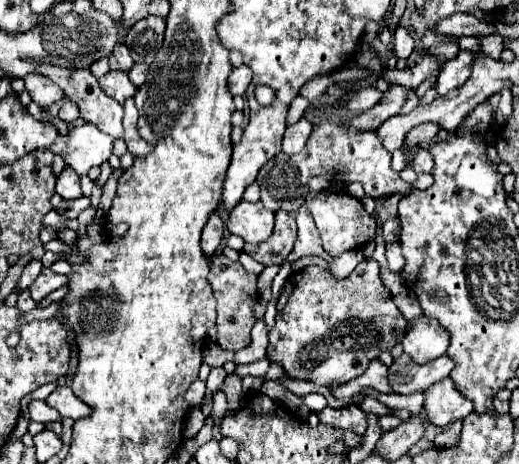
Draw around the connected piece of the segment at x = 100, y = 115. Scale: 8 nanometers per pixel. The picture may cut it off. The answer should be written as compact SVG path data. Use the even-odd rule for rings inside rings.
M42 63L42 67L38 67L38 73L50 77L52 83L62 87L64 95L68 99L72 99L80 107L80 119L84 119L86 123L94 123L100 131L106 131L114 139L122 139L122 135L124 135L124 129L122 129L122 105L104 95L104 91L98 85L98 79L90 73L90 69L66 71L62 67L46 67L46 63Z

